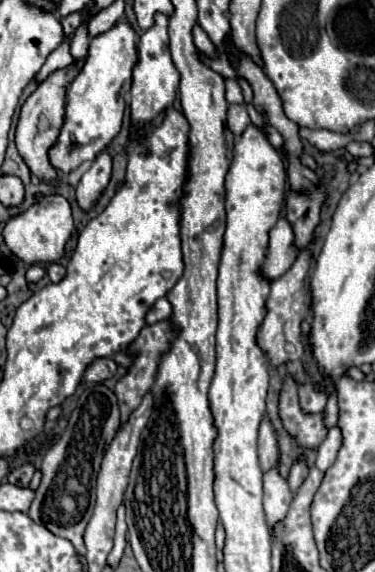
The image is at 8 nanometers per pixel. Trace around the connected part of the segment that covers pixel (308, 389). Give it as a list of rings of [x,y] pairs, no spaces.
[[[307,381],[307,383],[299,385],[299,401],[301,401],[303,411],[319,413],[325,409],[327,393],[323,389],[317,389],[317,385],[313,381]]]

